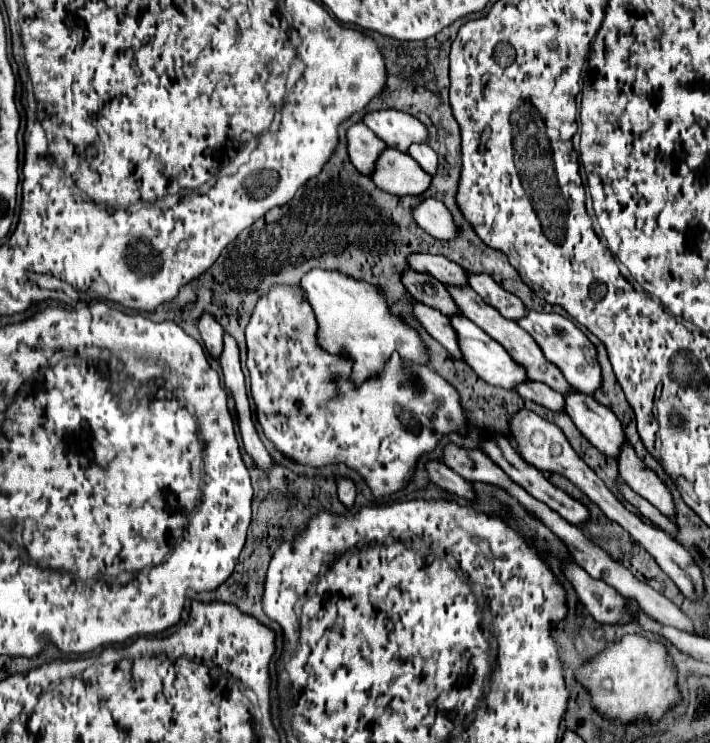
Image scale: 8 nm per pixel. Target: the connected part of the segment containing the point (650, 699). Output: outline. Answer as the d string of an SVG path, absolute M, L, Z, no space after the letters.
M625 635L619 643L609 643L599 655L587 661L575 677L587 687L591 701L605 717L619 717L625 723L641 715L657 721L681 699L675 687L675 669L665 647L643 635Z

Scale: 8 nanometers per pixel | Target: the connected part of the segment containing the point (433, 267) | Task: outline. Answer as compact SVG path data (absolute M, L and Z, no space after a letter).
M411 253L407 257L407 263L413 271L423 271L439 279L441 283L451 283L451 285L465 285L465 271L439 255L427 255L427 253Z

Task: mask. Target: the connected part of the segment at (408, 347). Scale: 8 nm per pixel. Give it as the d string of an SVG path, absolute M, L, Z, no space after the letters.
M311 269L303 275L301 287L305 289L305 297L311 303L311 287L321 287L321 299L315 299L315 315L319 325L319 343L333 353L339 353L345 349L355 365L353 365L353 381L363 383L369 379L369 375L375 375L381 371L383 361L391 353L399 353L405 359L411 359L413 363L427 365L427 353L419 339L419 335L407 327L403 321L399 321L385 305L385 299L377 293L377 289L371 283L355 281L345 275L327 275L325 269Z

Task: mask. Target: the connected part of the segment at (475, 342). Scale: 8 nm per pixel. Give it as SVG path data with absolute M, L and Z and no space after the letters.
M453 313L453 315L447 315L449 317L449 323L457 335L457 343L459 343L459 349L461 349L461 355L463 355L463 361L483 379L487 381L489 385L495 385L495 387L503 387L503 389L515 389L517 383L523 383L527 381L527 375L525 375L525 369L521 365L517 365L509 353L505 349L501 349L501 345L497 341L493 341L483 329L479 329L475 323L471 323L469 319L465 319L463 315L459 313Z

